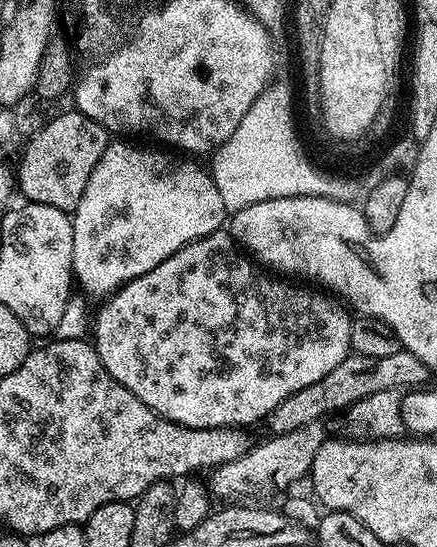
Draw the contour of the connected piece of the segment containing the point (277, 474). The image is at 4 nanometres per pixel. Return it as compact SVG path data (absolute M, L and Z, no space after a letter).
M315 421L309 426L288 434L271 436L259 446L250 447L245 455L233 462L225 462L220 468L210 469L205 480L212 497L220 496L223 502L231 502L234 496L248 496L248 501L265 502L275 492L286 491L287 486L303 479L310 473L315 454L325 441L324 425Z

